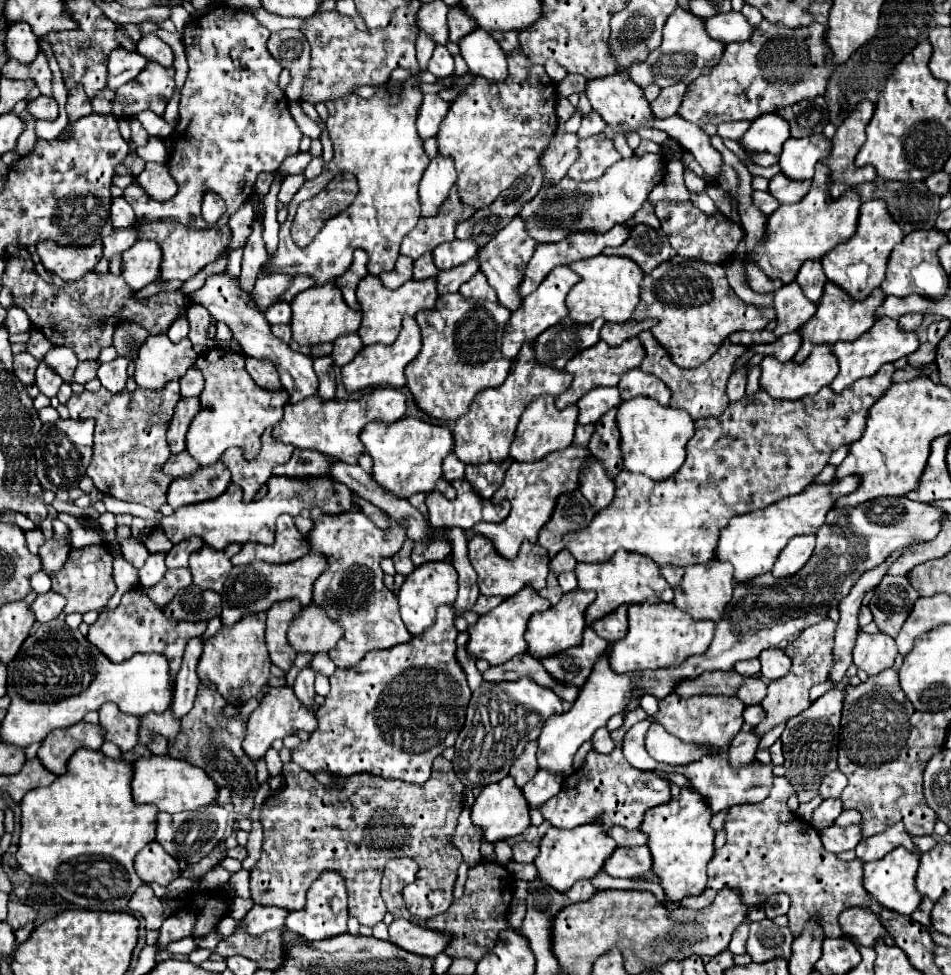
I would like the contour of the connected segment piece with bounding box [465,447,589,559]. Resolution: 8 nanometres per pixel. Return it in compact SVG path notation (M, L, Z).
M567 447L561 451L553 451L551 455L533 461L533 463L521 463L521 461L513 461L505 473L505 481L499 487L499 491L491 497L491 503L499 505L501 501L509 501L511 503L511 513L505 521L501 523L479 523L475 525L471 531L465 531L467 541L473 539L473 535L483 535L487 539L493 541L497 553L505 559L515 559L519 553L521 543L527 539L529 543L537 541L537 533L539 529L549 521L553 507L555 507L555 499L561 493L573 491L579 485L579 471L581 471L581 463L583 459L589 455L589 449L581 449L581 447Z

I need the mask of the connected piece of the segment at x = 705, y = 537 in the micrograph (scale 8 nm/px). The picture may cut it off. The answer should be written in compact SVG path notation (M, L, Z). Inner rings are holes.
M887 363L879 375L859 379L841 393L823 387L823 391L795 401L771 399L759 389L755 403L743 399L731 403L721 417L697 419L683 467L673 477L653 481L623 469L615 477L617 489L611 505L597 511L585 529L565 535L565 547L581 563L609 561L617 549L647 555L659 567L711 561L719 533L729 519L801 493L835 449L859 439L869 407L893 385L893 373L895 365Z

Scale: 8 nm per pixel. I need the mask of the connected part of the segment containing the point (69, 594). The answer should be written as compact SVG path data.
M107 545L73 549L69 553L67 563L55 575L51 575L51 581L53 581L51 589L67 599L65 613L75 613L75 611L87 613L87 611L103 611L105 609L107 601L115 593L115 583L111 577L111 563L113 563L113 557L109 553Z

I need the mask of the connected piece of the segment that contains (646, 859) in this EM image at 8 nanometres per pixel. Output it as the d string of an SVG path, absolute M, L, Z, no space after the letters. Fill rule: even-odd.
M617 847L613 855L605 861L603 871L611 877L625 877L625 879L635 879L647 871L651 871L651 853L649 849L643 847Z

